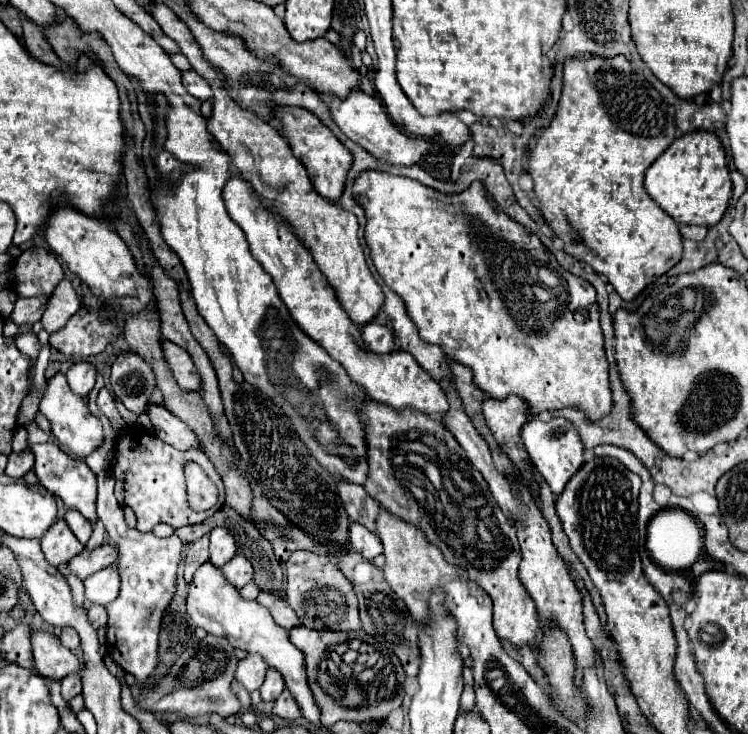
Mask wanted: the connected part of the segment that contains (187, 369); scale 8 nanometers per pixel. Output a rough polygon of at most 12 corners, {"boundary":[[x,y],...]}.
{"boundary":[[162,341],[182,391],[198,391],[202,379],[188,351]]}

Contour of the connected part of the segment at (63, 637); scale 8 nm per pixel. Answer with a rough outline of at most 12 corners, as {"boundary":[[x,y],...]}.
{"boundary":[[64,627],[60,641],[66,649],[74,651],[80,645],[78,633]]}

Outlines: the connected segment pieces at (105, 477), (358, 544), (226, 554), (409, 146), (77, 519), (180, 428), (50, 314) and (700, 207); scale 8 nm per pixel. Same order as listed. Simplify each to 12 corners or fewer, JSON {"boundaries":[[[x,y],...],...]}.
{"boundaries":[[[106,467],[98,519],[120,547],[108,649],[136,683],[158,665],[158,635],[182,541],[130,529]],[[360,523],[350,525],[350,547],[370,561],[382,541]],[[228,527],[210,531],[210,561],[222,567],[236,555]],[[360,89],[332,97],[332,121],[360,147],[392,165],[440,151],[388,119]],[[68,509],[64,515],[76,539],[86,545],[92,523],[80,511]],[[148,405],[154,435],[174,449],[202,451],[194,431],[168,409]],[[70,279],[54,289],[42,317],[48,333],[58,331],[80,309]],[[710,131],[678,137],[646,171],[680,225],[722,219],[732,181]]]}

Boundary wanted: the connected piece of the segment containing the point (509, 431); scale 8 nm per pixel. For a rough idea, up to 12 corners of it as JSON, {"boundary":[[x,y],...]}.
{"boundary":[[513,395],[486,399],[484,415],[502,451],[538,495],[520,429],[527,407]]}

